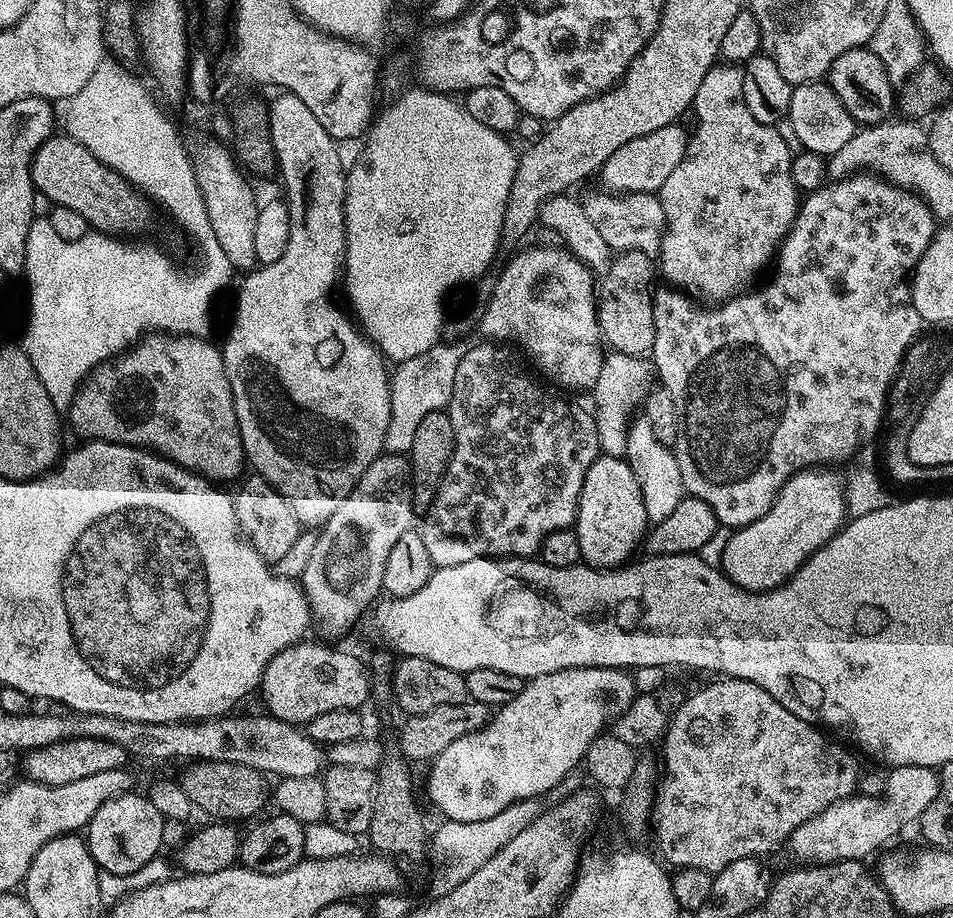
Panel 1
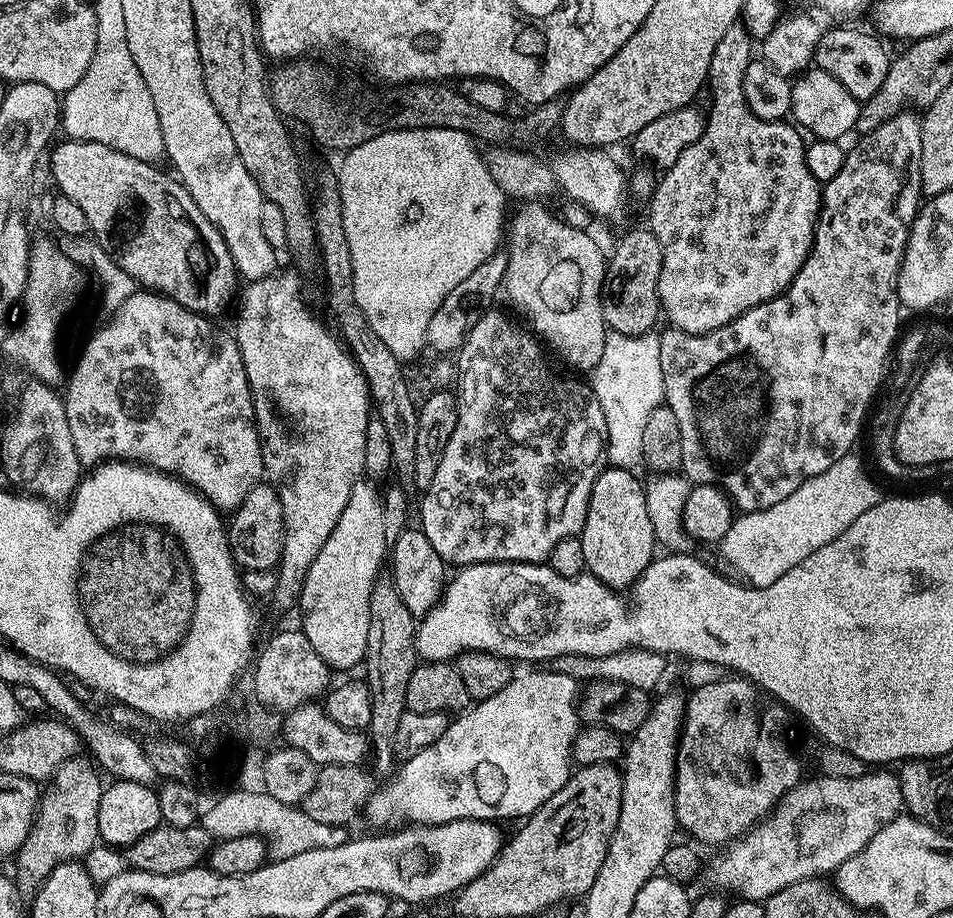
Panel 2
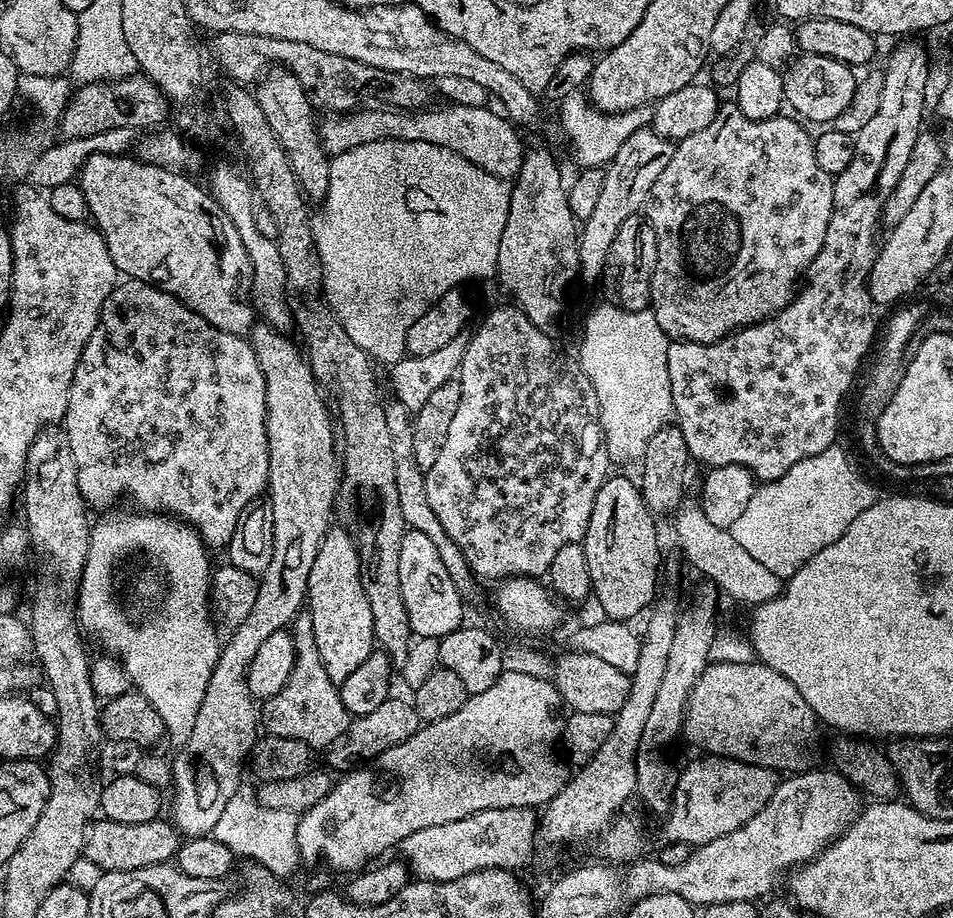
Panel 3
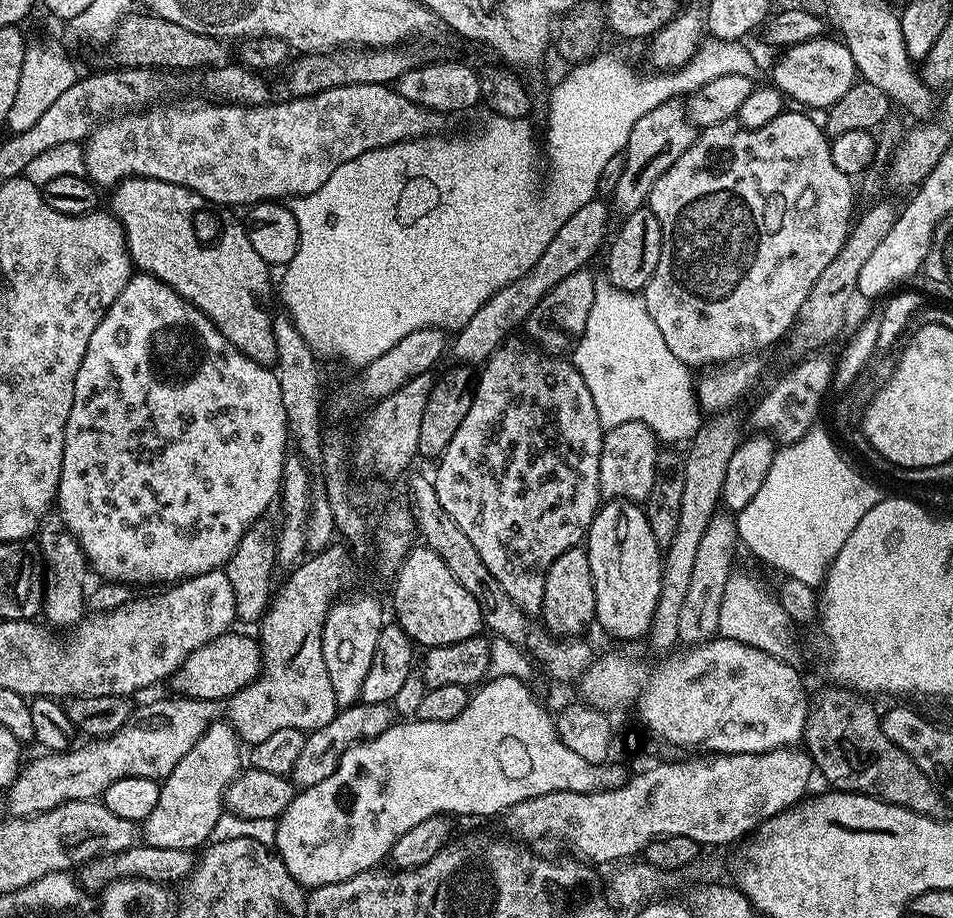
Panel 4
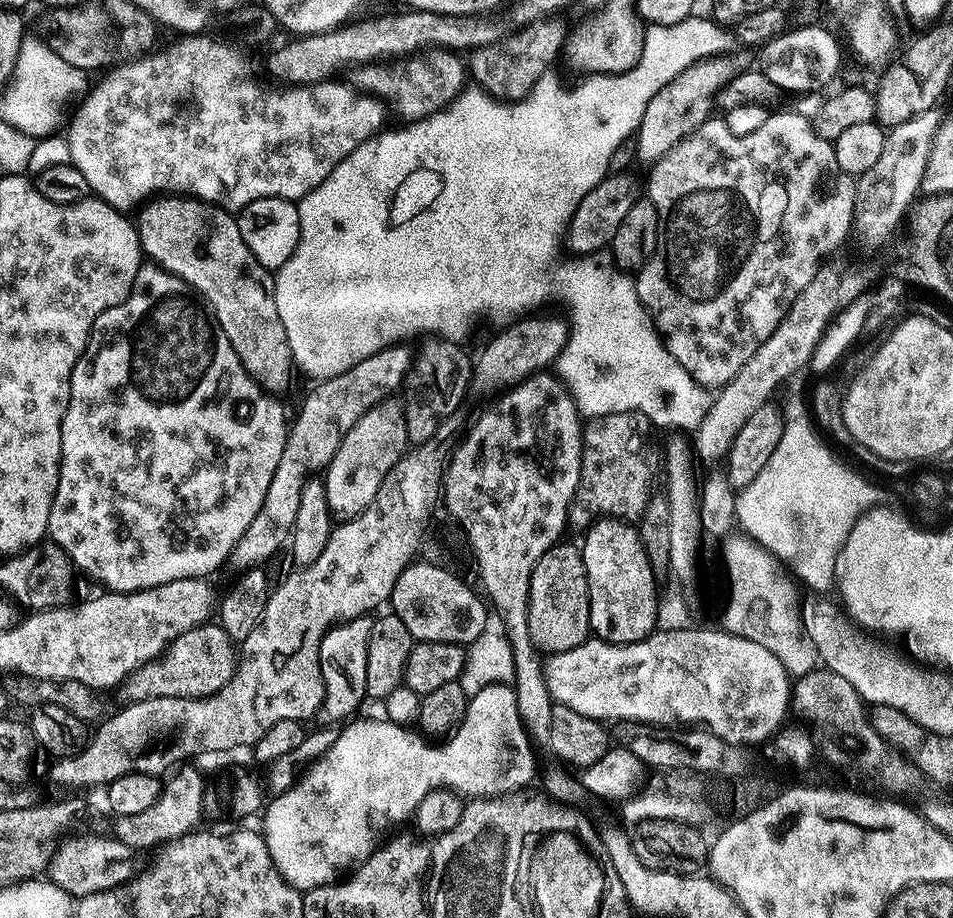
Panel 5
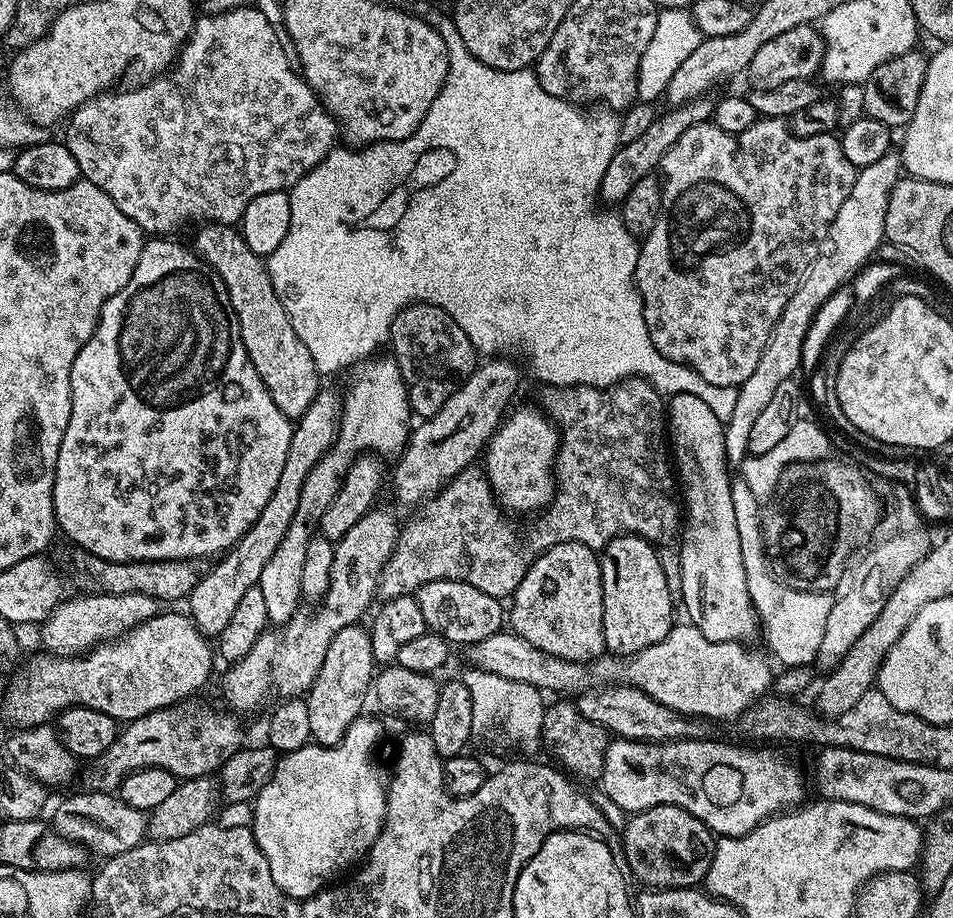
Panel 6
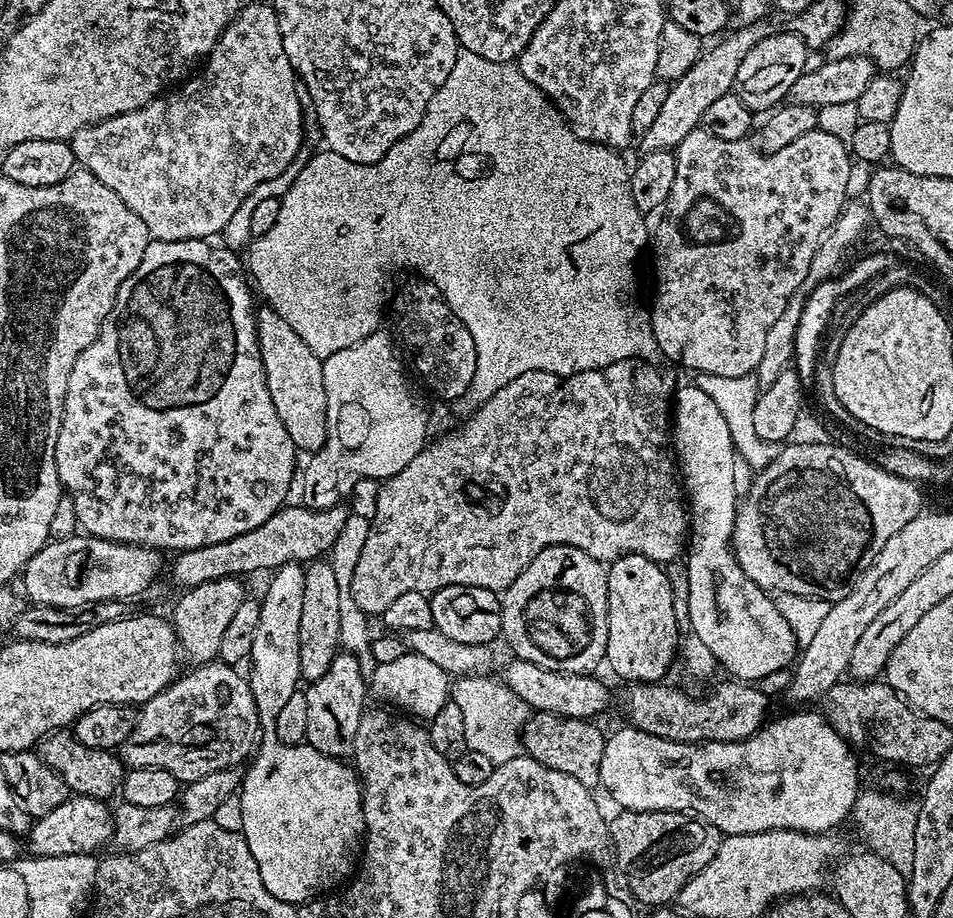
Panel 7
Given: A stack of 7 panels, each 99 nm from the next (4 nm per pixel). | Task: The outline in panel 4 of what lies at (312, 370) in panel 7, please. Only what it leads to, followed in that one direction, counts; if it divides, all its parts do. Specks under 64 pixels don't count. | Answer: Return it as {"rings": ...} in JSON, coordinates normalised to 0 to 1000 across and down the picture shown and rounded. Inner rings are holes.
{"rings":[[[137,192],[134,196],[128,196],[125,200],[116,206],[118,223],[115,230],[121,235],[122,241],[130,247],[130,258],[132,259],[132,268],[134,276],[139,282],[140,289],[148,297],[166,303],[170,307],[174,307],[180,313],[192,327],[199,328],[205,336],[216,341],[224,351],[227,352],[227,358],[242,373],[247,379],[254,386],[258,386],[258,390],[262,390],[267,394],[278,399],[285,399],[290,395],[290,374],[288,373],[288,359],[285,358],[286,341],[281,341],[277,337],[277,326],[281,322],[281,296],[283,289],[275,281],[271,281],[271,276],[267,272],[267,268],[262,268],[262,259],[255,243],[247,244],[239,235],[234,235],[232,228],[228,223],[220,221],[216,216],[212,216],[212,211],[208,211],[198,205],[192,205],[186,200],[178,198],[170,198],[162,194],[153,194],[152,192]]]}

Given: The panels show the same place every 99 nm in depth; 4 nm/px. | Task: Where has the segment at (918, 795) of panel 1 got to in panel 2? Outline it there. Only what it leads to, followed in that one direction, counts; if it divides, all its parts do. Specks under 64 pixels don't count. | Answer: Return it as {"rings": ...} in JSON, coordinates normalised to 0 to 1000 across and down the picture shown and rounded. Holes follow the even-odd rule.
{"rings":[[[911,839],[905,847],[871,847],[857,844],[856,850],[845,849],[835,858],[830,858],[818,875],[802,890],[792,902],[781,907],[775,915],[768,916],[747,938],[742,938],[741,954],[748,968],[757,973],[769,972],[772,978],[801,983],[816,969],[843,959],[865,956],[876,951],[884,939],[896,935],[939,889],[945,888],[949,870],[944,859],[944,846],[936,839]]]}

